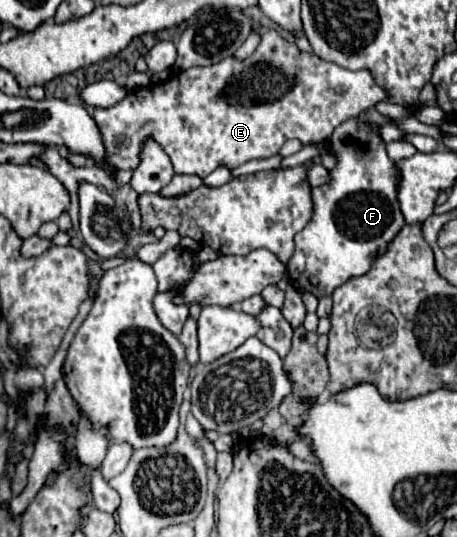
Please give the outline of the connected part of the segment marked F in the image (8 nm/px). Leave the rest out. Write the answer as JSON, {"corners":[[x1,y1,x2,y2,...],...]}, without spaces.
{"corners":[[358,117,346,121,344,127,346,135,332,149,336,167,330,171,328,183,312,187,314,213,310,223,296,233,296,251,286,265,292,283,318,299,332,295,348,279,366,275,376,257,386,253,404,227,404,215,398,205,400,169,386,153,380,127,362,123]]}

